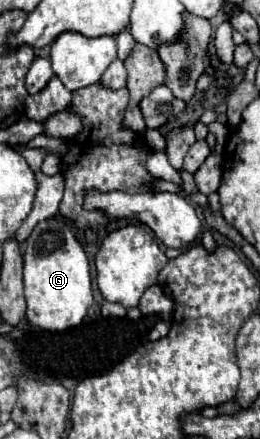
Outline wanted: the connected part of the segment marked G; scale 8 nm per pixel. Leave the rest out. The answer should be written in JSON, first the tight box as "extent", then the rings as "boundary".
{"extent":[23,217,93,331],"boundary":[[[61,217],[37,223],[27,239],[23,261],[27,321],[43,331],[65,331],[77,327],[93,303],[93,293],[87,255],[67,223]]]}

